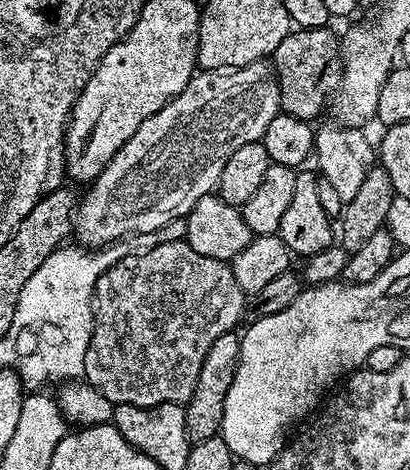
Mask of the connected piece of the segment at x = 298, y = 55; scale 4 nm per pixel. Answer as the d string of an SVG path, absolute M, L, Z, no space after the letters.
M295 28L276 47L272 54L272 64L274 74L278 76L278 86L280 87L280 99L282 100L281 112L288 115L296 115L296 119L304 119L313 122L314 117L322 113L322 108L327 108L328 99L333 98L338 92L338 85L342 82L342 46L339 34L333 33L333 28L325 29L299 29Z

